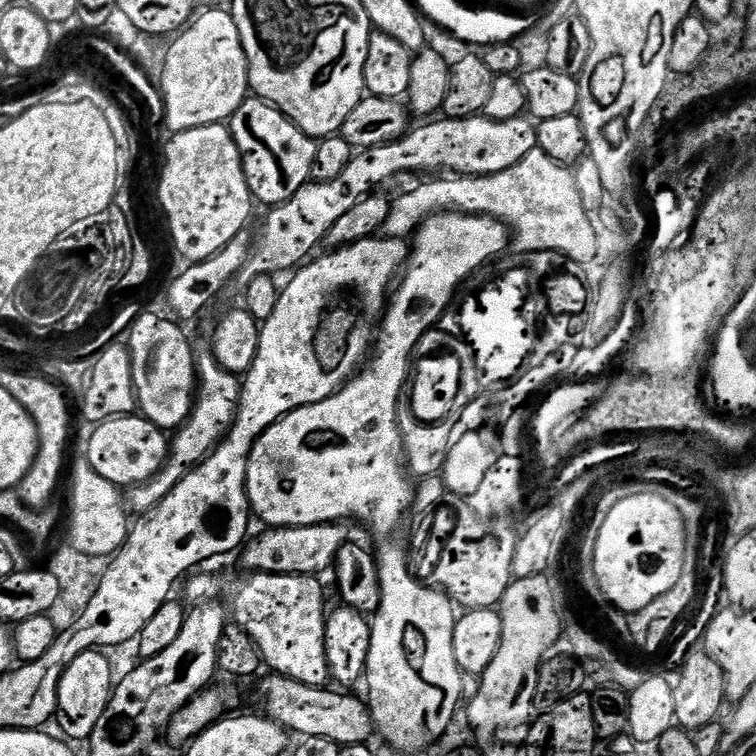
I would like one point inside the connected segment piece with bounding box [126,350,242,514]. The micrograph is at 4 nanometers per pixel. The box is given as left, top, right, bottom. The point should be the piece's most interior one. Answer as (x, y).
(217, 399)

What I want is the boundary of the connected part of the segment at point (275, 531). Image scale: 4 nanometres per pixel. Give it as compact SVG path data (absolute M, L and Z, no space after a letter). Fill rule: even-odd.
M340 522L297 528L272 528L261 537L253 539L243 549L244 564L252 574L272 572L276 576L316 576L327 568L329 571L335 565L338 550L349 543L350 536L344 528L347 527Z

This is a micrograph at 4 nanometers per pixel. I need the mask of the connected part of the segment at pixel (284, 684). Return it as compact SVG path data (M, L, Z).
M268 674L264 680L264 708L269 720L276 721L281 728L297 737L317 736L318 738L330 738L330 742L338 745L345 744L367 744L374 736L374 725L372 722L372 713L368 711L367 703L356 696L343 696L343 691L331 692L331 687L315 688L306 686L297 680L291 680L285 676Z

